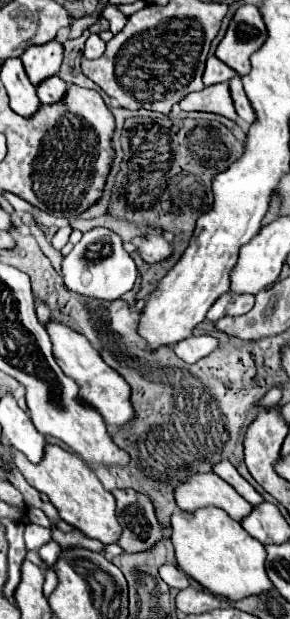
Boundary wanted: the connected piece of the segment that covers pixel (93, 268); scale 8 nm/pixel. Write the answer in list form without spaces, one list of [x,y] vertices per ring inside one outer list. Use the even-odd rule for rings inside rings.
[[[93,228],[83,234],[83,238],[73,246],[73,250],[63,258],[63,280],[69,290],[87,294],[91,298],[115,300],[129,292],[135,284],[137,268],[133,258],[125,252],[123,240],[109,228]]]

